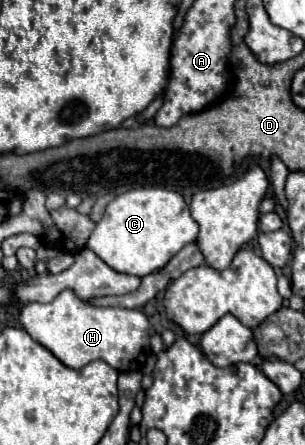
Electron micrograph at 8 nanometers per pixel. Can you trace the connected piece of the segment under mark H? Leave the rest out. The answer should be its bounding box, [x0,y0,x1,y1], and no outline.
[20,291,150,373]

